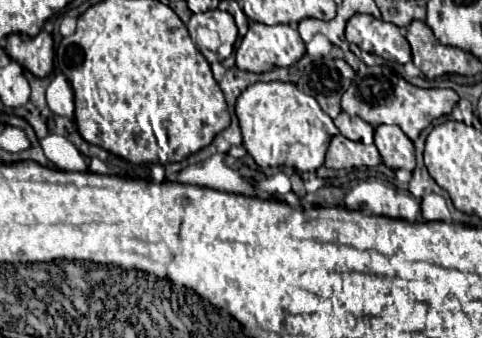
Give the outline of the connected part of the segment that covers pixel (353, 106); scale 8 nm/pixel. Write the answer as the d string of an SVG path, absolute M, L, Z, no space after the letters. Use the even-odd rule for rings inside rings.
M382 65L382 67L360 67L360 71L356 71L356 77L354 77L350 89L342 95L342 109L348 115L356 115L356 117L364 119L366 123L370 123L374 127L382 125L382 123L400 125L402 131L414 141L422 133L422 129L426 129L434 119L450 115L454 105L458 103L458 99L460 97L452 89L420 89L420 87L414 87L408 81L404 81L396 71L392 71L390 67Z

